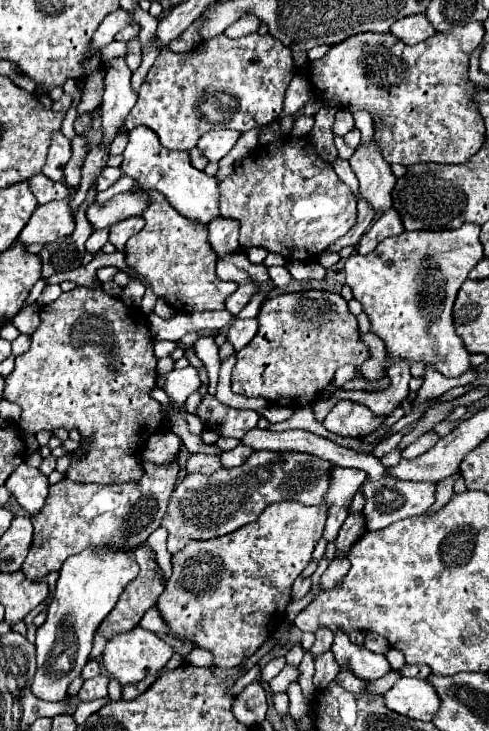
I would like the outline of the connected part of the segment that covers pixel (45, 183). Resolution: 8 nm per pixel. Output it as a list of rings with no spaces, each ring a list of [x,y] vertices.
[[[42,173],[36,175],[34,179],[28,179],[28,185],[40,205],[46,201],[52,201],[52,199],[62,199],[62,195],[68,195],[68,191],[70,191],[62,181],[54,183],[48,177],[44,177]]]

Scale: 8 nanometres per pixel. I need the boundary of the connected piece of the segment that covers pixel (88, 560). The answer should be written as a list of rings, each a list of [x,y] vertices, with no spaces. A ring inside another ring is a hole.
[[[84,549],[68,557],[60,569],[56,595],[48,605],[48,619],[36,631],[36,675],[32,693],[44,701],[64,699],[68,685],[80,677],[90,659],[94,635],[106,615],[114,609],[124,587],[138,575],[132,551]]]

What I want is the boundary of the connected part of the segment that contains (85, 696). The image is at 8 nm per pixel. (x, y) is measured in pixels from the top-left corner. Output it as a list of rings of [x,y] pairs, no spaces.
[[[102,673],[94,679],[84,681],[80,693],[78,693],[78,701],[96,701],[96,699],[106,699],[108,697],[108,681],[110,675]]]

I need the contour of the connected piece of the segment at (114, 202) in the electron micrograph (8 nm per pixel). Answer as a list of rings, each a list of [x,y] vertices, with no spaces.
[[[126,191],[126,193],[120,193],[112,199],[108,199],[102,205],[98,205],[94,201],[88,207],[86,217],[94,229],[104,229],[104,227],[110,227],[110,225],[126,219],[126,217],[142,215],[148,205],[150,205],[148,191]]]

